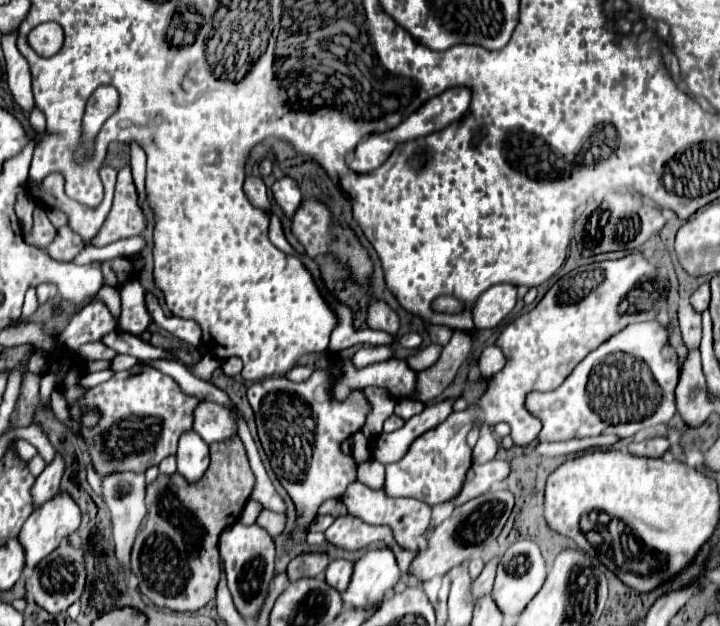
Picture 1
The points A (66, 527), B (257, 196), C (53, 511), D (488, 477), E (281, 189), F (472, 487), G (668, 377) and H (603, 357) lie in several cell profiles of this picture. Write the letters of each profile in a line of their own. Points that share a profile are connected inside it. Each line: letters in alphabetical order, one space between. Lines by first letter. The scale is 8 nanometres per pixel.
A C
B
D F
E
G H

